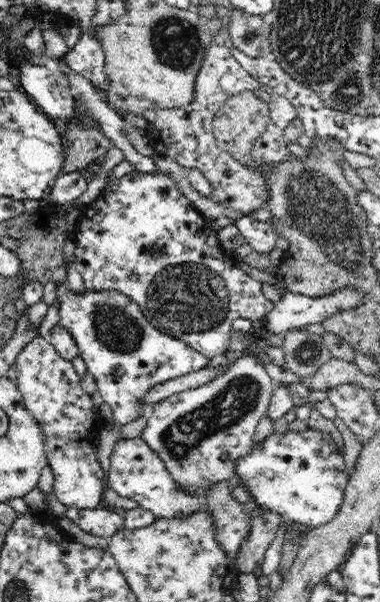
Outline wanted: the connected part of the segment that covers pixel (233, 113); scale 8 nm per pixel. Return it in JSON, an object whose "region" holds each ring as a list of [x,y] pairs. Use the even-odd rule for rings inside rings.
{"region":[[[245,90],[230,96],[217,109],[213,120],[213,134],[220,149],[231,153],[238,161],[248,161],[250,147],[269,124],[271,124],[270,104],[262,101],[254,90]]]}

